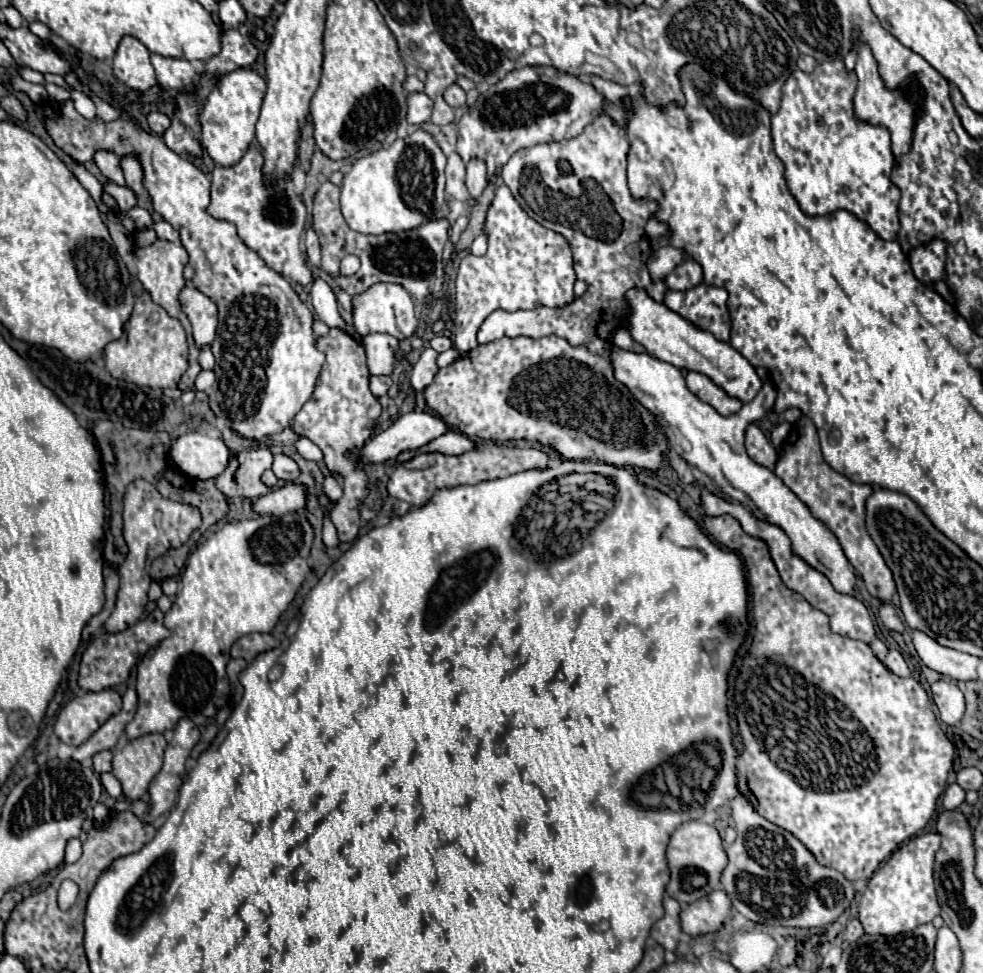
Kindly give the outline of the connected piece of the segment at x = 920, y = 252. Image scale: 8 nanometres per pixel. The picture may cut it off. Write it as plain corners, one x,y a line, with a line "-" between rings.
934,240
926,248
916,248
910,252
910,266
918,280
924,284
944,280
944,260
946,260
946,244
942,240

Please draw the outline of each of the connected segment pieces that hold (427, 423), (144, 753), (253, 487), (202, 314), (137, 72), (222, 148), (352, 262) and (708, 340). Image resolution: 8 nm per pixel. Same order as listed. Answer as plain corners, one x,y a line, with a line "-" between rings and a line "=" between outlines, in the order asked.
414,410
410,414
402,414
388,430
370,438
362,448
362,464
378,464
396,458
406,450
418,450
426,446
430,440
446,434
450,424
434,412
=
146,734
146,736
140,736
136,740
130,740
122,750
112,750
114,752
114,768
112,768
112,774
122,782
124,794
128,798
138,800
138,798
144,798
146,796
150,782
154,780
154,776
162,768
164,750
166,750
166,740
164,740
162,734
=
266,448
240,452
232,458
226,472
222,472
222,476
216,476
216,484
228,498
264,496
268,494
270,488
260,482
260,476
270,466
272,466
272,454
=
186,286
182,290
182,310
192,322
196,346
198,348
212,346
216,338
216,326
218,326
216,304
208,296
198,292
194,286
=
124,36
114,54
114,76
132,90
148,90
156,84
156,72
150,64
150,50
134,36
=
240,68
222,76
222,80
208,94
202,110
200,110
200,142
204,150
210,154
214,164
218,166
234,166
246,154
248,146
254,140
256,122
260,116
260,106
264,100
266,84
264,80
250,68
=
348,255
341,261
340,272
342,275
353,275
360,268
360,260
354,255
=
638,288
630,292
630,306
634,308
634,312
630,312
628,332
632,334
636,342
644,344
650,356
656,356
658,360
674,364
676,368
682,368
688,372
700,372
708,376
728,396
738,398
740,402
752,402
756,398
756,394
762,388
756,369
752,368
752,364
728,342
716,340
710,332
694,326
692,322
678,316
664,304
650,300
650,296
646,296
646,292
638,292

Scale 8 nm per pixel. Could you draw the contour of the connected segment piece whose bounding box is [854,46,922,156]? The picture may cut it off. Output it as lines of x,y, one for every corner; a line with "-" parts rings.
860,46
858,50
858,60
856,60
856,76
858,76
858,88
854,94
854,114
860,122
868,122
872,126
884,126
890,130
892,136
892,154
894,156
902,156
906,154
906,150
910,148
910,140
912,140
912,130
914,130
914,114
916,114
916,106
922,98
920,92
910,94
908,98
900,92
894,90
890,92
884,84
882,78
878,74
878,66
876,60
870,52
868,46

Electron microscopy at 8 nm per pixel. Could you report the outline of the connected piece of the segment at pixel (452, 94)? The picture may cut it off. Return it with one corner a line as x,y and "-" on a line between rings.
452,84
448,90
446,90
446,96
444,100
452,106
452,108
458,108
458,106
464,106
466,104
466,92
458,86
458,84

